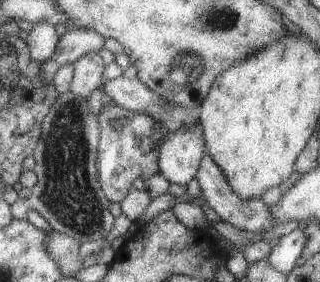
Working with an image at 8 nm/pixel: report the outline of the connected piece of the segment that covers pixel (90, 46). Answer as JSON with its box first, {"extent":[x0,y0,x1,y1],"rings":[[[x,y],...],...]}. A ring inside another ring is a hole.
{"extent":[40,27,105,83],"rings":[[[71,27],[60,37],[53,57],[40,65],[41,77],[47,83],[53,82],[53,76],[63,65],[72,64],[87,52],[99,52],[103,49],[105,38],[91,29]]]}

